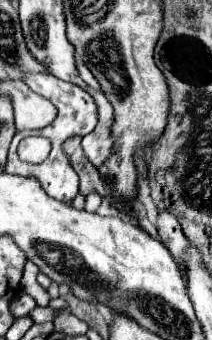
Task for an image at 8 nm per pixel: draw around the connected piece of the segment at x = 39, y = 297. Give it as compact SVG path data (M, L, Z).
M28 260L23 269L21 286L23 286L22 289L26 294L30 294L30 296L38 302L38 306L48 306L50 296L48 296L48 292L37 282L39 272L39 268Z

